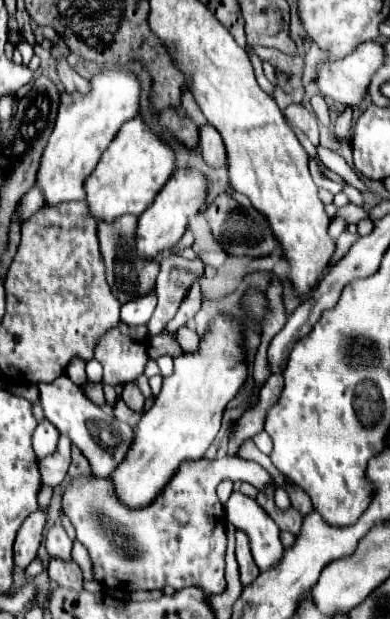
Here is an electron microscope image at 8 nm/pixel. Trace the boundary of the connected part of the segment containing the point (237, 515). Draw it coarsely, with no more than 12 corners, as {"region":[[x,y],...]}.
{"region":[[238,491],[224,509],[260,571],[282,561],[280,529]]}

